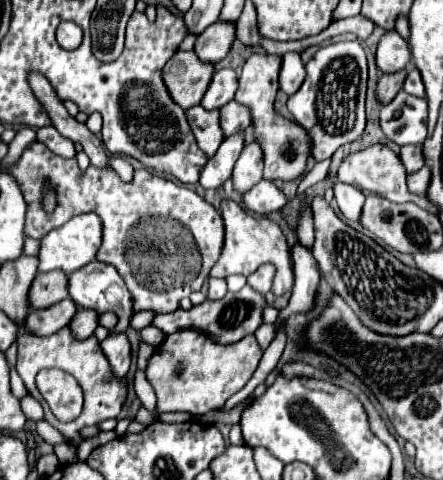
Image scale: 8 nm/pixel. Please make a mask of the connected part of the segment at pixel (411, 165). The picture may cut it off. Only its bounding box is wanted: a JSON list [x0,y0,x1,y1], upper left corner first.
[400,146,424,172]

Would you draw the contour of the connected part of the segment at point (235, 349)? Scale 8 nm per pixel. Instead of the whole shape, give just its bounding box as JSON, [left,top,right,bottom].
[146,330,264,416]

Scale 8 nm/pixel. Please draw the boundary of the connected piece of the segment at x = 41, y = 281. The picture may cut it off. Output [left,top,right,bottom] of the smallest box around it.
[30,270,68,308]

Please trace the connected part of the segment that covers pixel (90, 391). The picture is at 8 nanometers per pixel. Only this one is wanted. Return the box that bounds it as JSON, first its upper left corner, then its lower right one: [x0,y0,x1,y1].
[16,328,126,446]

